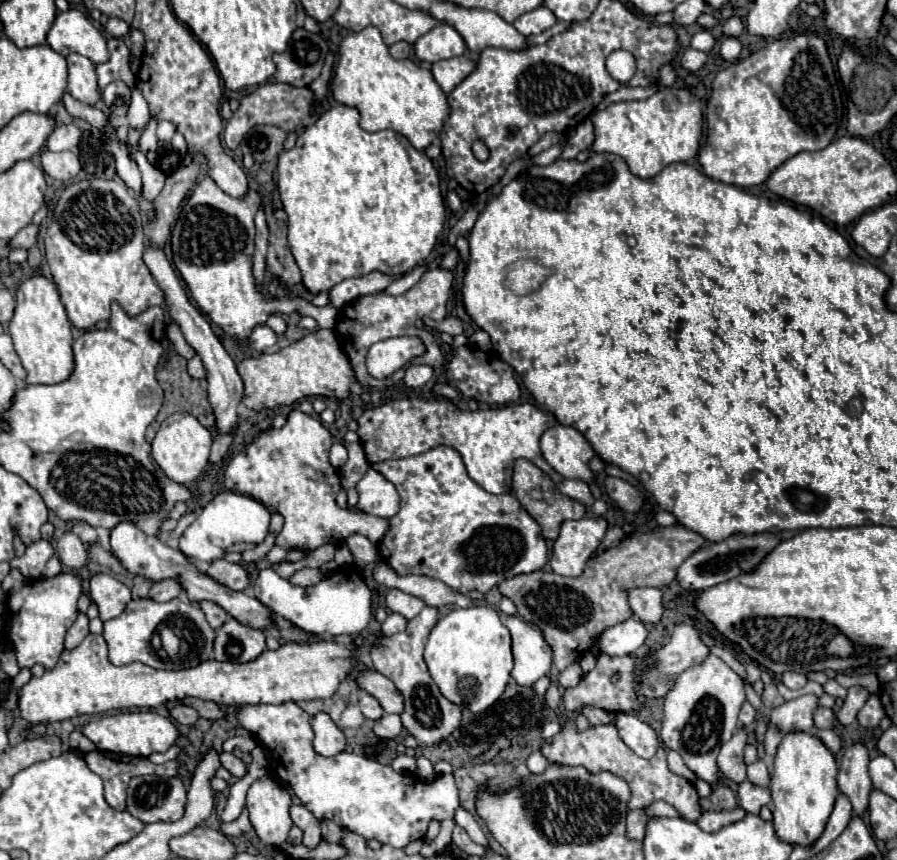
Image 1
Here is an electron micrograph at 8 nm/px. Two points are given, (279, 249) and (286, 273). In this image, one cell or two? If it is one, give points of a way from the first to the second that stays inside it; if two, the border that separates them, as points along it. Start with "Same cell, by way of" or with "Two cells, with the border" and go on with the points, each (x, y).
Same cell, by way of (288, 271)

